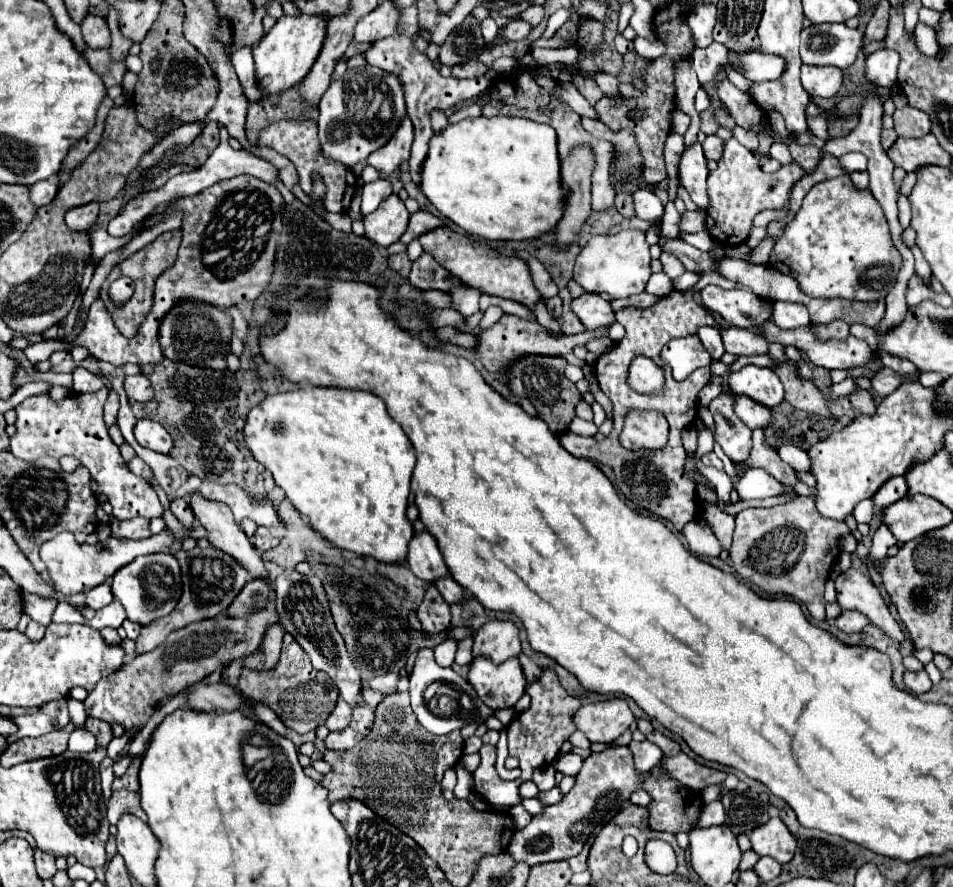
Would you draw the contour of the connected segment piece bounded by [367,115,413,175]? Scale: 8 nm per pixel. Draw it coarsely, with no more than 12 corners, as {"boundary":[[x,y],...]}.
{"boundary":[[405,115],[389,143],[367,157],[379,173],[391,175],[409,161],[413,125]]}

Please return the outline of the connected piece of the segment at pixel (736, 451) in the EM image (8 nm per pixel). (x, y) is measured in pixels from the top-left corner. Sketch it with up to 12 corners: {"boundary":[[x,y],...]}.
{"boundary":[[735,395],[709,403],[715,441],[733,463],[751,451],[751,429],[735,415]]}

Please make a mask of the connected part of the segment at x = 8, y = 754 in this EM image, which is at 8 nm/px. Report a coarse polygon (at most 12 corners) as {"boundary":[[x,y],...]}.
{"boundary":[[75,725],[13,743],[1,765],[61,755]]}

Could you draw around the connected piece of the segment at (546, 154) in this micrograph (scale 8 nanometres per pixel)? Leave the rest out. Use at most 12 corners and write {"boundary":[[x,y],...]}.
{"boundary":[[475,117],[429,143],[419,191],[487,241],[565,211],[557,137]]}

